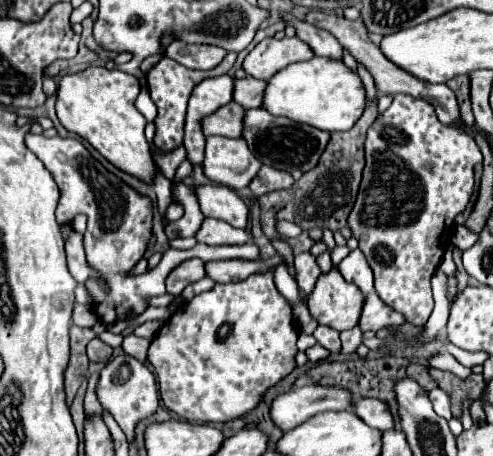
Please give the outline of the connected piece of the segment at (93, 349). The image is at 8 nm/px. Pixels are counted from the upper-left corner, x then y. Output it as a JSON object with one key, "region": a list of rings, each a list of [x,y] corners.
{"region":[[[94,338],[88,344],[88,358],[92,362],[108,362],[112,358],[112,348],[108,344],[104,344],[100,338]]]}

